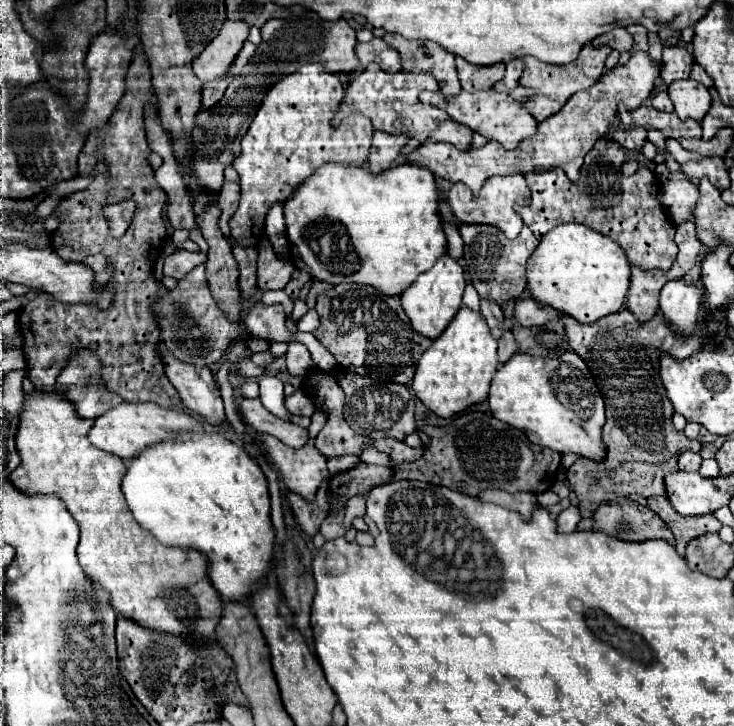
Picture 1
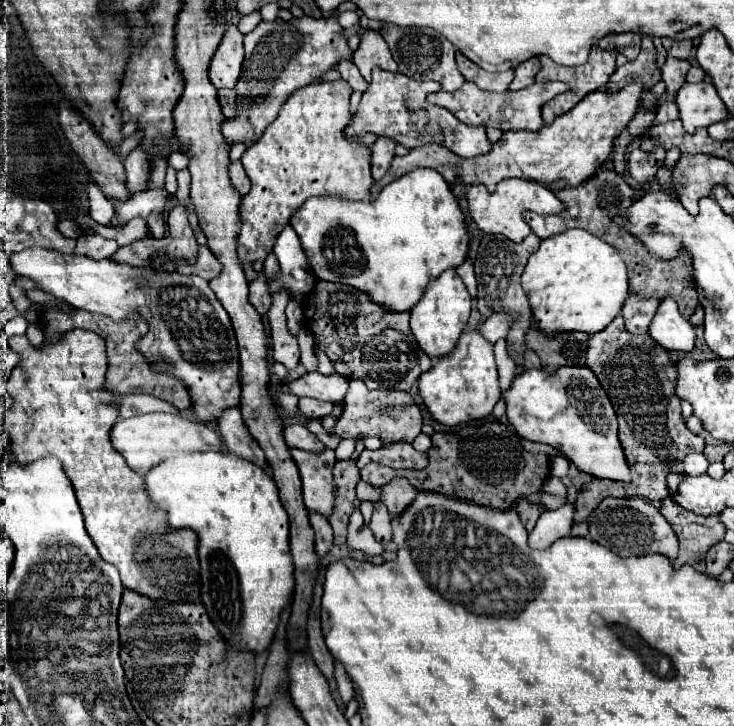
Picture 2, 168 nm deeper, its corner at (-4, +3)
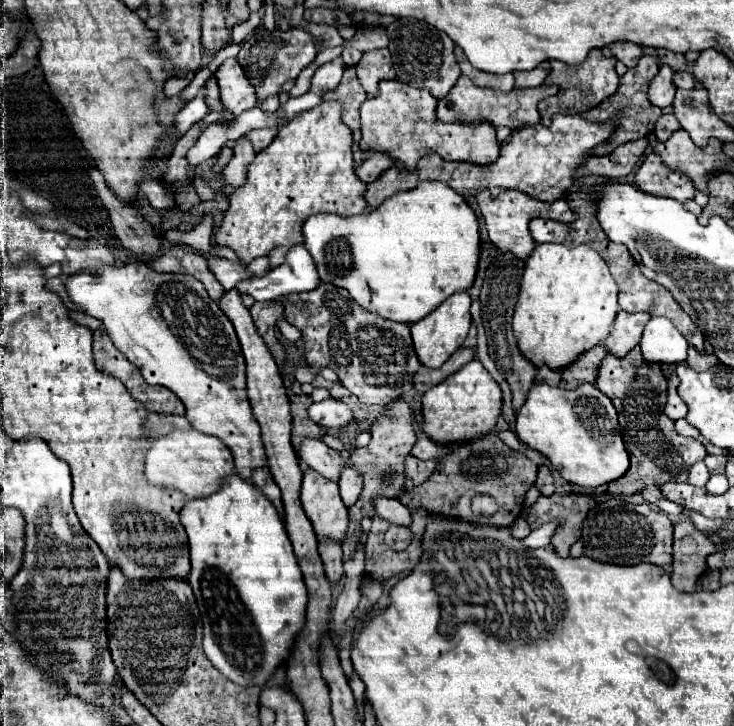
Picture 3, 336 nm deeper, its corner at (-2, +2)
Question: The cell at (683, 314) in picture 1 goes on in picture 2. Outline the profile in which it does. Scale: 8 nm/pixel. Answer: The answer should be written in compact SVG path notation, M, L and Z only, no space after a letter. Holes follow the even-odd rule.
M673 299L661 301L651 325L649 325L651 339L667 351L693 351L695 345L695 329L685 317L681 317L677 303Z

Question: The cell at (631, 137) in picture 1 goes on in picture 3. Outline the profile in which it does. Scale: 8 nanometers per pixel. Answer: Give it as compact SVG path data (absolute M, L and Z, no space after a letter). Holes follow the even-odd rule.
M647 154L635 172L635 184L645 194L655 194L673 200L691 200L695 188L681 172L669 172L657 154Z

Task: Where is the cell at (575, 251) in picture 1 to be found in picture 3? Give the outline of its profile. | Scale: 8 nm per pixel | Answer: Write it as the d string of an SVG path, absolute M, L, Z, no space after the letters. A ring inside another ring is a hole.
M537 244L531 256L525 260L519 300L513 314L513 332L519 350L535 366L545 364L553 370L561 370L563 366L569 366L579 354L607 338L619 310L621 308L617 304L617 282L611 278L607 262L589 244Z

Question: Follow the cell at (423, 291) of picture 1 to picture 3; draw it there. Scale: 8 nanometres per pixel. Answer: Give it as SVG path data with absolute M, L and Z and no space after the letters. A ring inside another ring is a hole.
M455 292L451 294L441 306L437 306L431 314L411 324L411 336L413 346L419 356L419 360L429 368L439 368L457 348L463 346L463 340L467 338L469 326L471 326L471 314L469 314L471 298L467 292Z

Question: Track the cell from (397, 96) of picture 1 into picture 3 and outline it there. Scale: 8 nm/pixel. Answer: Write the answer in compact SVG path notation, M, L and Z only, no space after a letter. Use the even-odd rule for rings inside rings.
M381 80L379 94L367 98L361 104L361 150L381 150L391 154L391 158L403 162L409 170L415 168L417 160L425 154L437 152L445 160L471 162L471 164L491 164L499 156L499 142L495 138L495 128L487 122L479 126L445 124L435 116L437 98L427 92L413 88L399 80Z

